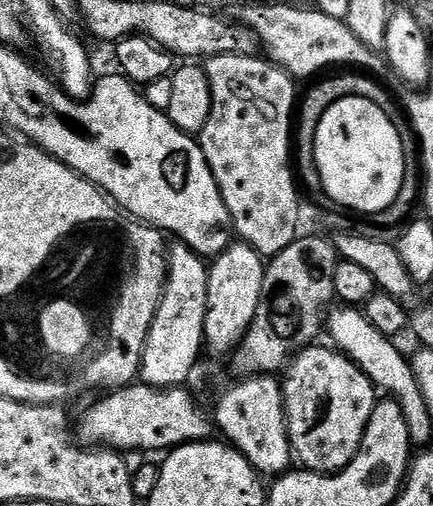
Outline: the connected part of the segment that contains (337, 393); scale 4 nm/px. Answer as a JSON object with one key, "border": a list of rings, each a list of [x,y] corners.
{"border":[[[331,347],[319,348],[300,349],[285,370],[287,378],[282,378],[287,434],[292,454],[304,470],[339,473],[359,454],[359,444],[377,404],[377,390],[348,357]]]}

